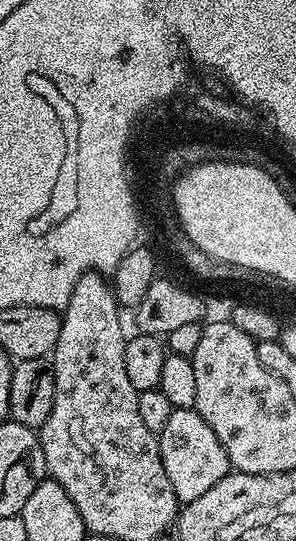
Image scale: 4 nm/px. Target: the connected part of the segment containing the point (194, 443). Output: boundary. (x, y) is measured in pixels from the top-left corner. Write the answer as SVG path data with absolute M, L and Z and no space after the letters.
M195 408L190 410L172 409L170 420L160 430L160 455L162 468L166 468L166 476L170 476L170 484L174 488L177 503L183 504L190 500L198 500L205 492L210 492L218 480L230 473L226 448L218 444L218 436L202 420Z

